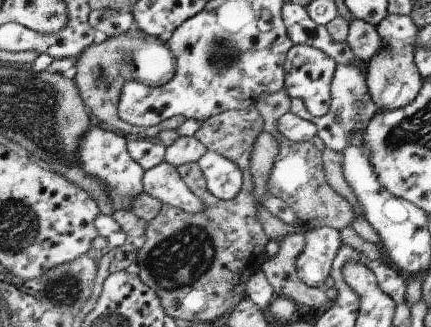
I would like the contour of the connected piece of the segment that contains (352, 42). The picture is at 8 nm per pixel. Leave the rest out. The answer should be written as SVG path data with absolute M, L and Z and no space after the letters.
M352 18L349 26L346 43L354 56L360 60L370 61L375 54L374 51L379 53L383 49L383 41L375 36L374 26L371 23Z

